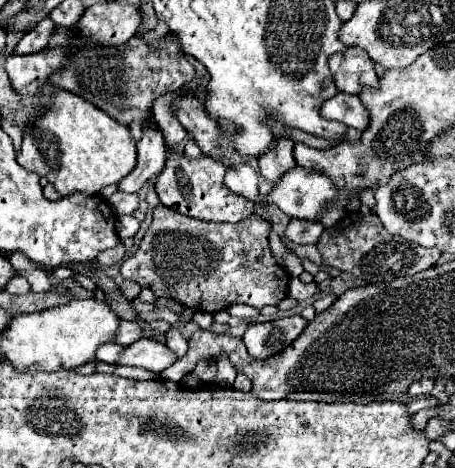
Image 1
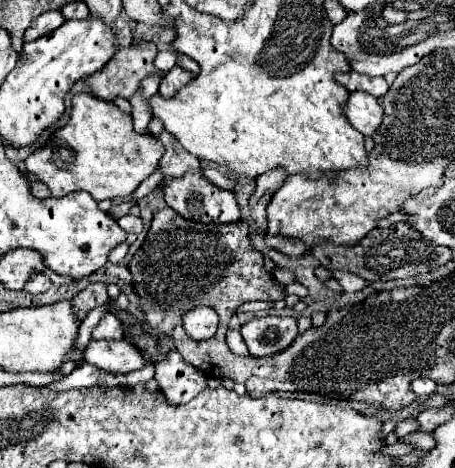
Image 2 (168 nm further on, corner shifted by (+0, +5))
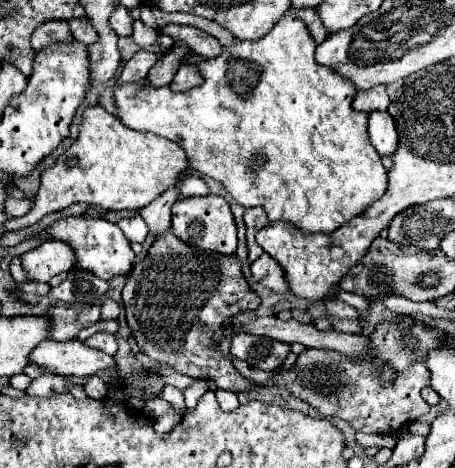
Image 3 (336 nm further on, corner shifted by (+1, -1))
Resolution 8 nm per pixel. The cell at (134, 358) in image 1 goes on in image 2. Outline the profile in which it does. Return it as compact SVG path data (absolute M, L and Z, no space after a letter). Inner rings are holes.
M126 339L118 341L90 341L84 351L84 361L106 373L130 373L142 369L148 359Z

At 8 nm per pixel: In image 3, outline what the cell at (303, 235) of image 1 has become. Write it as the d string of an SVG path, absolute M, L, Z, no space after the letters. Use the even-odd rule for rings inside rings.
M263 253L257 261L251 263L251 273L257 281L261 281L265 287L269 287L275 293L285 293L289 289L289 285L285 281L285 271L267 253Z

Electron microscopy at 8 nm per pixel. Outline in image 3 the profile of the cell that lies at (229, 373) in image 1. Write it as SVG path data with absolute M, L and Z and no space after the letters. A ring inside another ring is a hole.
M217 389L217 391L215 391L215 395L217 395L219 405L221 405L221 409L223 409L223 411L233 411L233 409L239 405L239 401L237 401L237 393L233 393L233 391Z

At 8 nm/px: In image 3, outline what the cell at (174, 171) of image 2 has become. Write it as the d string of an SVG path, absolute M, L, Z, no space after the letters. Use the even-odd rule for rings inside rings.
M187 167L187 169L181 173L179 181L177 181L173 187L169 187L167 191L163 191L159 197L155 197L149 205L145 205L145 207L139 211L139 215L145 219L145 223L149 225L149 231L151 231L153 235L161 235L163 231L167 231L167 229L171 227L171 205L177 201L179 189L181 189L181 185L185 183L185 179L191 177L193 173L195 173L195 171L193 171L191 167Z

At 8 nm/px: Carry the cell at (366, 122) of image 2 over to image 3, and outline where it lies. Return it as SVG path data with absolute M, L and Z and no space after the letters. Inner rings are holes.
M371 111L367 121L367 135L371 145L381 155L391 155L397 149L397 131L387 111Z

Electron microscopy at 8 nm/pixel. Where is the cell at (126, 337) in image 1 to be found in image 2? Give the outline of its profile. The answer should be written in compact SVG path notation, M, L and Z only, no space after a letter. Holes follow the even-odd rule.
M106 313L92 331L94 339L122 339L122 335L122 323L114 313Z

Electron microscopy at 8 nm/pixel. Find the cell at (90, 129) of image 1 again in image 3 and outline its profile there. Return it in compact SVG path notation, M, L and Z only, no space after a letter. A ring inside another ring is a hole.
M99 105L87 107L83 113L83 123L79 127L79 137L71 143L71 147L63 155L59 155L55 165L51 165L49 169L45 169L41 173L41 187L37 191L33 209L15 221L9 219L9 229L17 231L21 227L33 225L41 217L61 211L61 209L67 209L69 205L79 203L79 201L85 201L85 203L105 209L105 211L123 211L123 209L137 211L137 209L145 207L147 203L151 203L153 197L159 195L159 191L165 191L167 187L171 187L177 181L183 167L189 167L189 161L185 159L185 153L181 151L181 147L175 147L175 143L171 143L169 139L157 137L153 133L133 131L133 129L125 127L119 117L109 115Z

